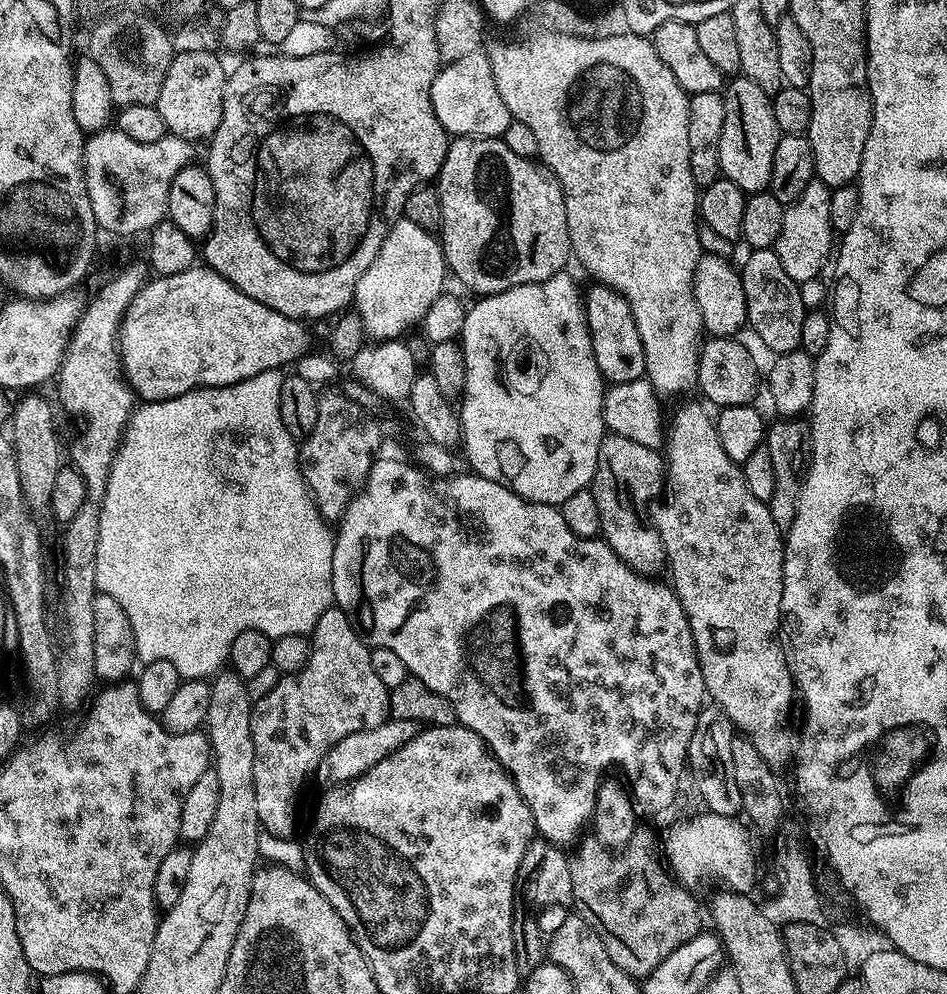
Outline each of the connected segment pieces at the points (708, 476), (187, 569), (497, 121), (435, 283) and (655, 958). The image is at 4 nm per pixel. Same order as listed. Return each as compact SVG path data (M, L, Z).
M703 403L688 404L676 418L671 419L670 427L666 432L666 479L662 493L664 505L654 512L654 527L660 531L660 537L664 543L664 549L668 555L666 561L667 571L672 571L671 587L674 589L676 597L680 600L682 610L690 622L690 630L694 638L696 647L696 657L702 670L705 693L710 697L711 703L724 711L728 721L732 723L733 729L741 737L754 744L758 753L770 764L772 768L780 770L783 764L791 765L794 760L794 732L788 729L788 711L792 708L792 692L794 696L794 681L789 657L786 655L786 648L776 641L776 631L780 628L782 621L782 590L784 589L784 542L782 529L774 522L770 514L767 503L754 494L750 494L750 486L746 486L744 469L741 465L735 464L722 450L722 442L718 442L718 430L716 429L713 417L708 416L709 409Z
M279 368L262 370L262 374L254 374L254 378L246 378L237 384L196 388L178 398L141 403L128 417L128 424L109 466L104 497L98 504L96 587L126 610L130 630L134 630L136 655L144 664L159 660L170 662L184 680L212 678L225 667L230 646L242 630L258 630L273 638L286 634L308 636L324 611L333 607L332 559L336 541L329 521L318 510L308 491L308 483L300 472L298 441L286 426L282 426L280 391L284 377L285 373Z
M480 50L441 67L432 83L432 105L444 131L456 138L500 138L513 119L510 110L506 110L506 102L502 102L502 94L498 94L498 86L494 86L494 74L487 55Z
M397 220L386 234L374 262L370 262L366 274L356 283L354 311L365 333L379 342L403 337L407 328L415 324L417 327L434 298L445 291L444 276L446 265L441 241L433 233L414 226L414 222Z
M637 827L627 844L626 854L617 855L620 857L615 860L612 857L615 855L595 838L582 841L580 849L570 856L572 898L575 911L586 918L586 922L590 922L590 926L602 938L602 946L606 946L606 954L610 954L614 966L621 968L630 977L645 978L674 950L702 932L700 908L695 898L688 893L691 891L674 878L666 867L661 853L660 856L656 853L656 836L650 829Z

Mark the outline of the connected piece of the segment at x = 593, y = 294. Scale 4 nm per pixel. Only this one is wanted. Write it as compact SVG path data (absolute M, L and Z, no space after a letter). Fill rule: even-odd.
M592 286L583 297L584 316L588 320L588 333L594 350L594 362L609 385L634 382L644 376L644 351L638 326L628 303L612 288Z

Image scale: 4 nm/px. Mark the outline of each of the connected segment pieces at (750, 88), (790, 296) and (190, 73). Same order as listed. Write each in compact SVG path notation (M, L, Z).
M743 78L733 79L723 89L722 95L726 110L720 143L720 171L723 179L734 182L734 186L746 194L765 191L770 182L774 150L782 135L778 122L774 122L772 97L767 96L759 86L754 86L754 82Z
M775 247L771 248L753 248L747 253L744 265L739 265L738 271L742 290L746 294L746 314L748 315L746 324L752 332L772 351L772 354L781 354L799 349L802 342L802 318L806 309L803 306L800 285L790 274L786 274L786 269L782 267L782 262L778 258Z
M197 46L193 52L177 51L173 55L170 70L166 70L166 78L162 82L162 94L158 94L155 102L171 135L181 136L189 142L207 141L218 130L224 109L226 71L216 54Z

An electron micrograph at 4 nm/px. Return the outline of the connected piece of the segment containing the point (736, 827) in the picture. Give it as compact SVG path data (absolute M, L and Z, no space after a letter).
M707 810L701 813L701 816L692 816L669 830L666 860L671 871L688 886L707 876L717 876L725 889L751 893L751 888L756 884L756 848L748 833L749 825L734 816L723 816Z

